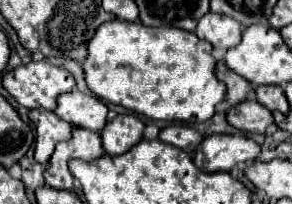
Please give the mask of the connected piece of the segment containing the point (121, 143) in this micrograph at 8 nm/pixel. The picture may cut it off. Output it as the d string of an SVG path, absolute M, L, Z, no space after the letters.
M117 115L113 121L109 121L103 131L103 149L109 155L123 155L133 145L137 145L143 139L143 121L133 115Z

